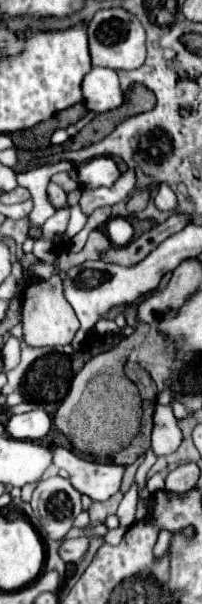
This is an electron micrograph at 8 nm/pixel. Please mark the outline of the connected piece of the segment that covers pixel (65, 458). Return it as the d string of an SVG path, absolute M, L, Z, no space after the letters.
M58 447L54 451L54 465L70 473L70 483L80 495L90 497L92 501L110 499L122 481L122 465L98 465L76 457L72 451Z

